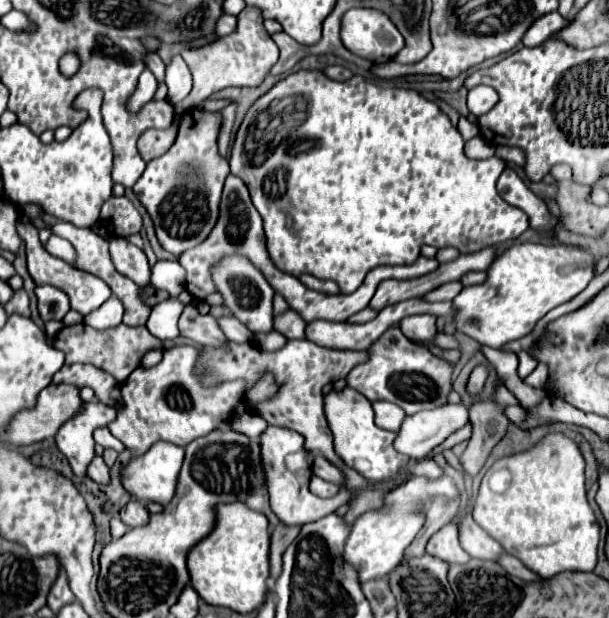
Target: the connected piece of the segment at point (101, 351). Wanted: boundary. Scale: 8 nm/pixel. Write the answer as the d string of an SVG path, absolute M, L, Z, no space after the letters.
M88 324L64 326L56 338L54 346L64 352L66 364L92 364L108 374L112 374L118 382L124 382L138 366L142 356L152 348L162 348L162 342L148 332L146 326L126 326L120 324L110 330L94 330Z

